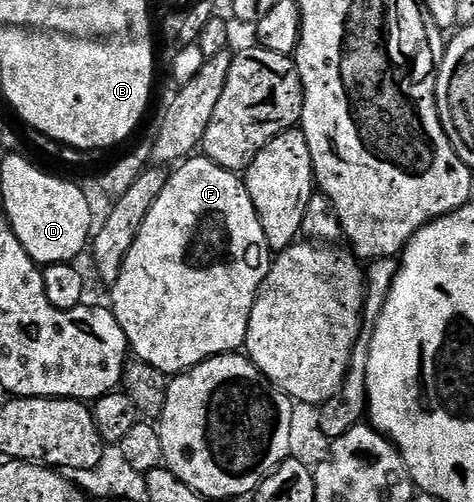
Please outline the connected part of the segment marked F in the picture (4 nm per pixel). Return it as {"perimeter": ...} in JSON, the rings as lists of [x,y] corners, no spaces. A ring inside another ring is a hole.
{"perimeter":[[[194,155],[181,162],[170,173],[164,191],[160,191],[160,199],[156,199],[156,203],[152,203],[152,211],[148,211],[148,219],[144,219],[144,227],[140,227],[140,235],[136,235],[136,243],[132,243],[132,251],[128,251],[128,259],[124,259],[120,279],[112,282],[111,289],[114,290],[110,293],[108,305],[124,331],[129,352],[137,360],[152,363],[152,367],[156,367],[168,375],[185,373],[186,370],[196,367],[208,359],[220,357],[223,353],[237,353],[245,346],[248,335],[248,319],[252,315],[252,307],[256,303],[258,292],[262,289],[271,264],[272,250],[264,235],[260,215],[256,215],[252,195],[248,195],[246,190],[245,180],[239,174],[212,163],[205,155]]]}

